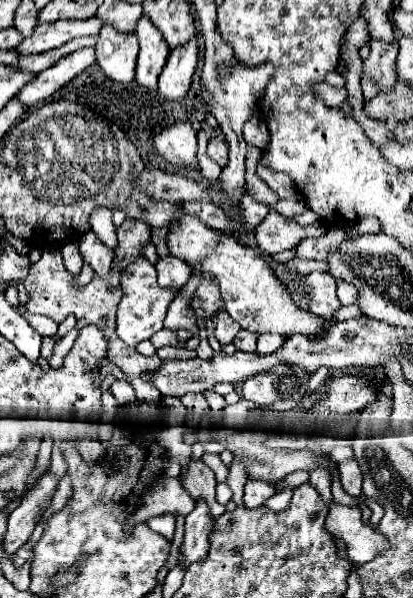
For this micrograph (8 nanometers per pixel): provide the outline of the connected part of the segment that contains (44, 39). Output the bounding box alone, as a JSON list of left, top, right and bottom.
[17,16,103,54]

